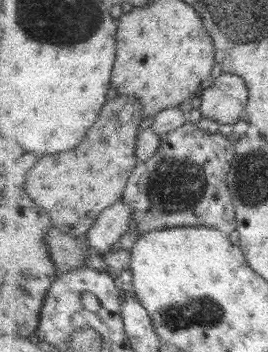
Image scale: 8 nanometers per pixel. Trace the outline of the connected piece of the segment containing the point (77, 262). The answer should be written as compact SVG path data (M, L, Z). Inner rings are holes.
M59 227L49 230L47 245L60 274L85 266L87 262L87 245L84 238L64 233Z

